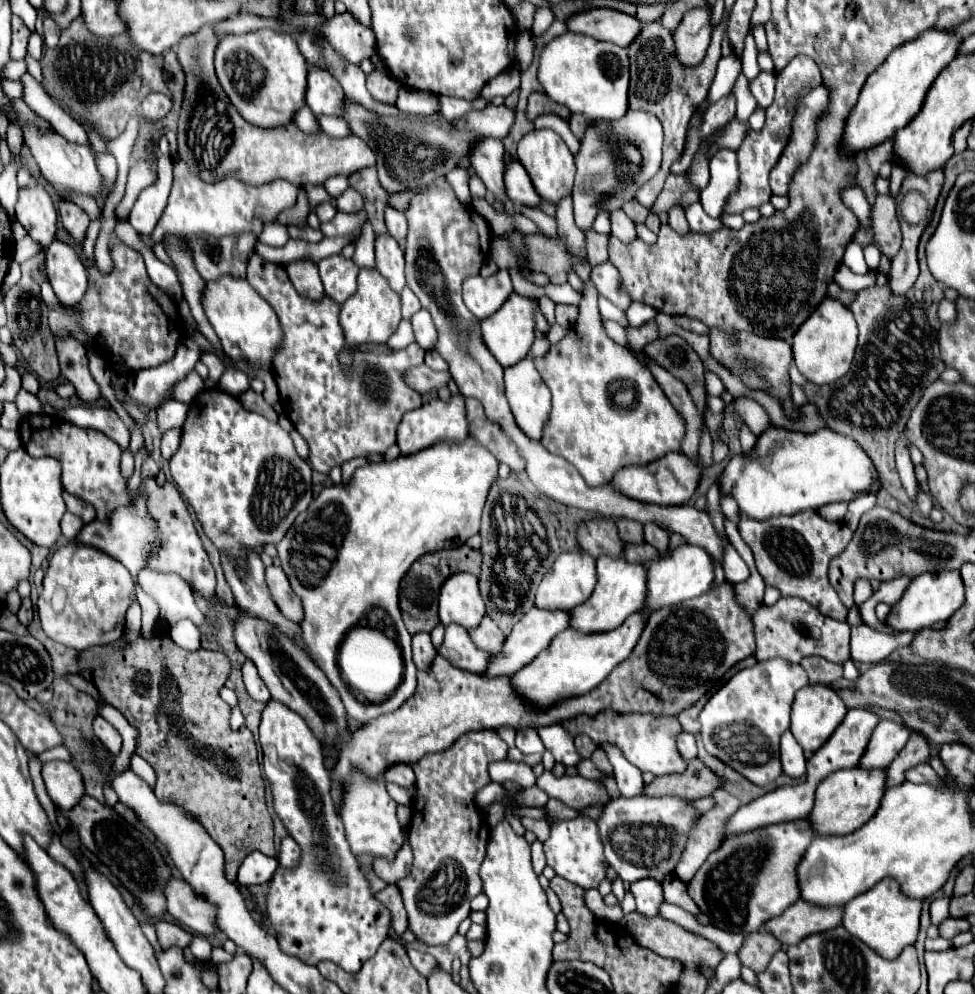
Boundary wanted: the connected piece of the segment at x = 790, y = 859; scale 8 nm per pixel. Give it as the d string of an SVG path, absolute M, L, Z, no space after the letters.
M808 819L728 835L722 847L704 861L688 883L688 895L700 911L708 915L714 927L744 935L758 931L768 919L778 917L786 907L800 899L796 863L800 863L812 839L814 831Z

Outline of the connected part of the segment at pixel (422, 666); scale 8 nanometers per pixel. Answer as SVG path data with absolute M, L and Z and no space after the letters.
M418 633L416 637L412 637L412 655L414 655L416 669L428 671L428 667L432 667L436 651L432 647L432 641L430 641L428 633Z

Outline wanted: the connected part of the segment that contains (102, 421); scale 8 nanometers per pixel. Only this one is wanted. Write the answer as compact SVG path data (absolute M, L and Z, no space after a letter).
M94 405L70 407L68 421L82 429L96 429L104 433L106 437L116 441L122 451L126 451L130 445L130 431L120 421L120 417L108 407L94 407Z

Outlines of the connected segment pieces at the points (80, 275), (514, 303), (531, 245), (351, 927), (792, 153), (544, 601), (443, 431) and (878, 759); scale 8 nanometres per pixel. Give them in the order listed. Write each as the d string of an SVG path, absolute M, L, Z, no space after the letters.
M54 241L46 249L46 271L56 297L64 305L76 305L84 297L88 285L86 267L70 245Z
M512 293L508 301L488 319L480 321L480 331L482 331L482 341L486 343L488 351L494 355L494 359L506 369L516 365L520 359L526 357L532 341L534 341L534 307L532 299L520 297L518 293Z
M526 235L528 251L532 251L532 267L538 273L550 275L554 285L566 283L566 273L572 271L570 255L562 253L560 239L548 239L544 235Z
M268 701L260 723L260 745L274 811L302 849L298 867L278 869L268 883L266 915L276 929L278 945L302 963L332 961L348 973L358 973L388 937L392 915L370 891L370 883L350 851L330 795L332 781L324 769L322 743L300 715L282 703Z
M816 87L804 95L794 111L792 119L792 133L788 139L788 145L784 147L776 167L770 173L770 187L774 195L786 195L788 183L794 175L794 171L808 159L814 139L816 139L816 119L824 113L824 107L828 105L828 89Z
M572 549L556 557L554 565L546 571L538 593L536 593L536 607L544 609L574 609L576 605L584 603L596 587L596 559L588 555L584 549Z
M452 395L448 401L430 399L422 407L406 413L398 427L398 445L402 455L412 455L432 443L438 443L440 439L464 441L466 437L468 437L468 421L466 421L466 407L462 395Z
M882 719L872 733L872 739L868 743L868 749L860 765L872 767L872 769L888 767L888 763L892 763L892 759L906 745L908 735L910 735L910 729L906 725L900 725L890 719Z

